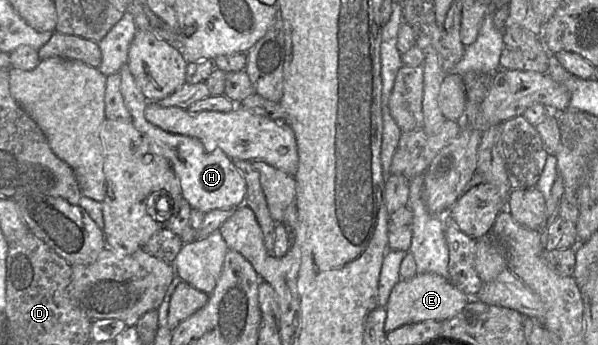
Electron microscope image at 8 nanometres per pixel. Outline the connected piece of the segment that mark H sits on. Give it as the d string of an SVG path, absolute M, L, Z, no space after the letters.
M127 63L121 67L119 73L121 92L130 114L130 121L136 130L152 140L161 154L170 162L179 179L182 196L191 208L205 214L211 210L242 206L246 199L247 185L233 161L218 147L213 151L208 151L204 143L196 137L170 133L150 123L145 117L146 98L139 89Z

